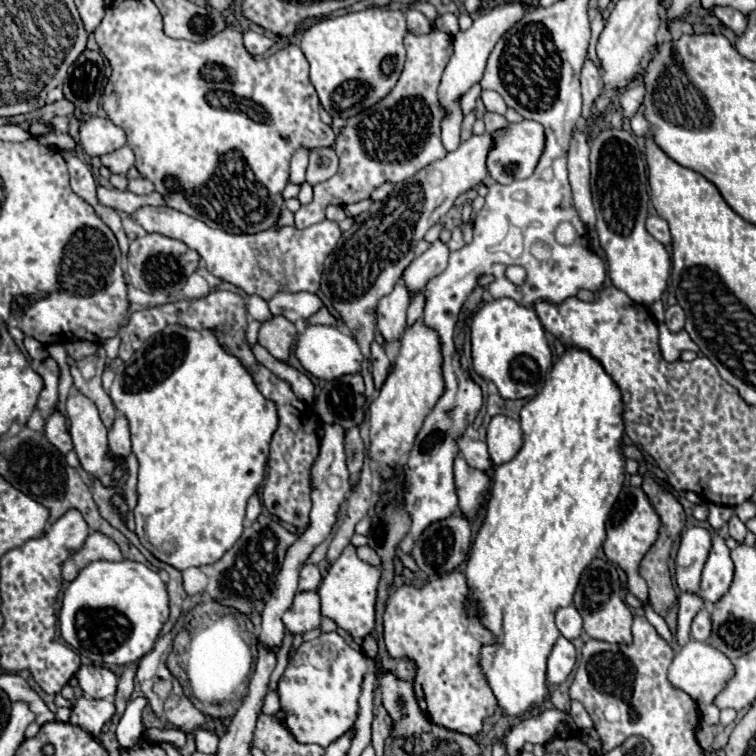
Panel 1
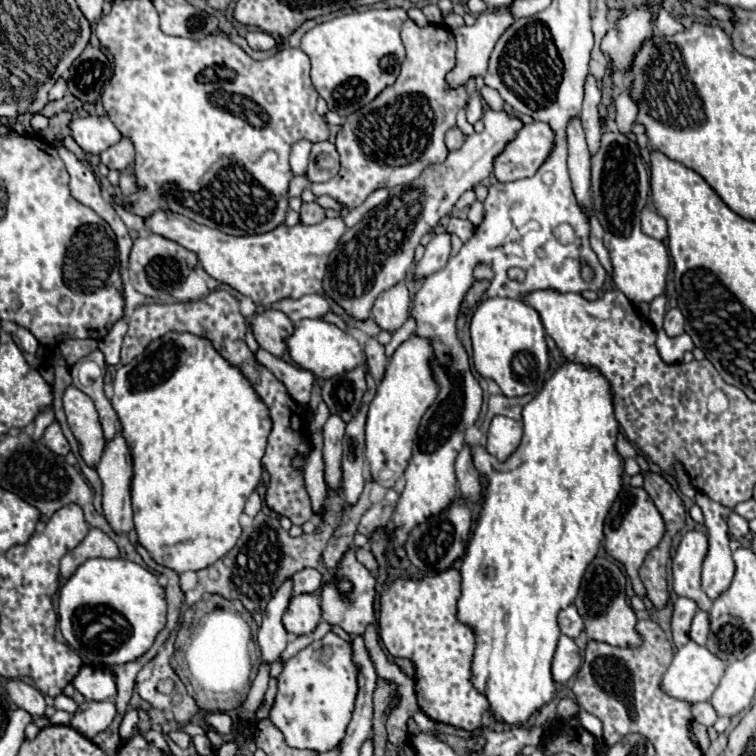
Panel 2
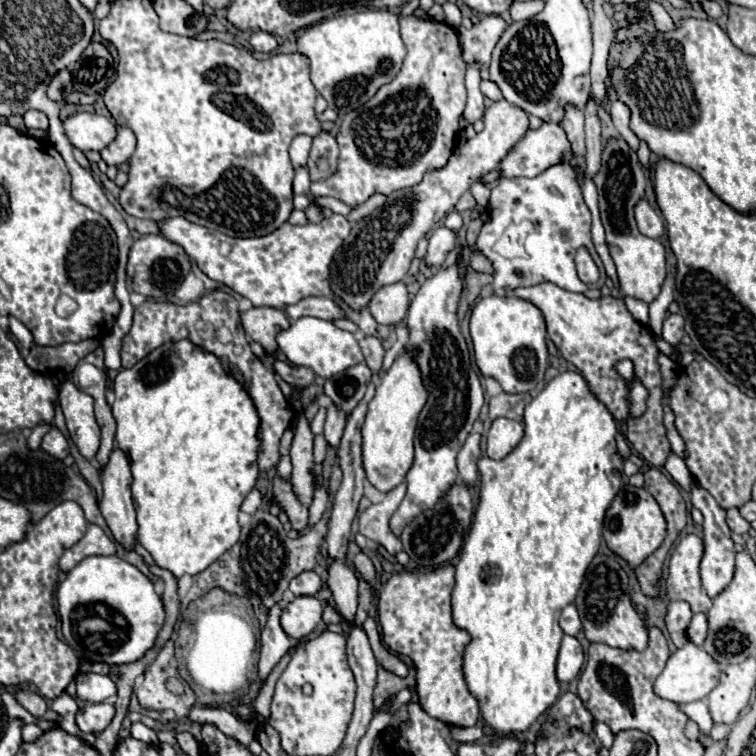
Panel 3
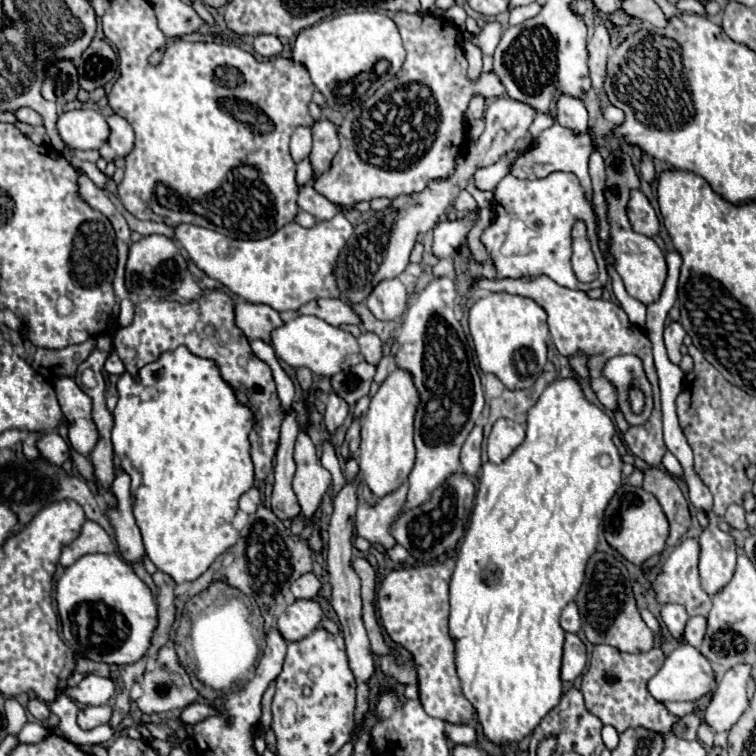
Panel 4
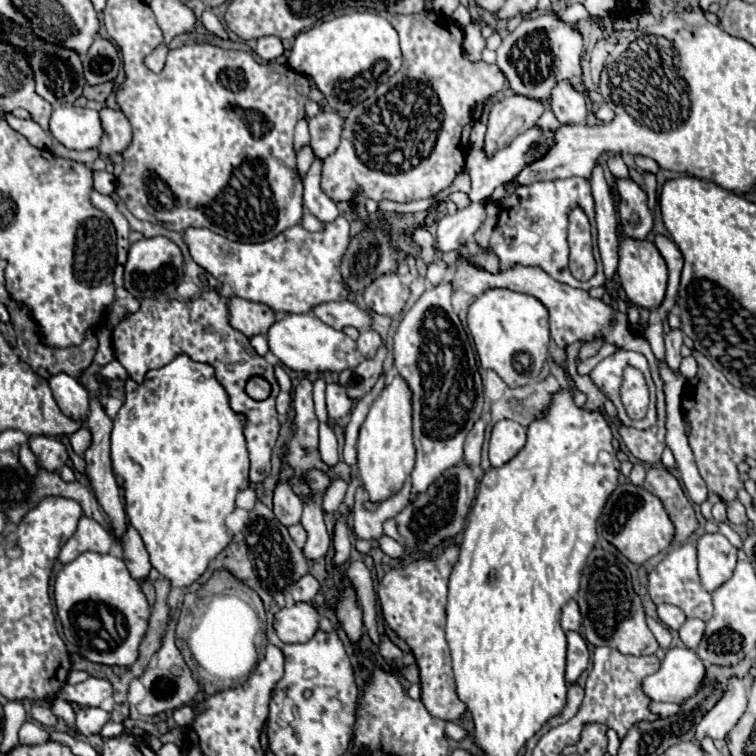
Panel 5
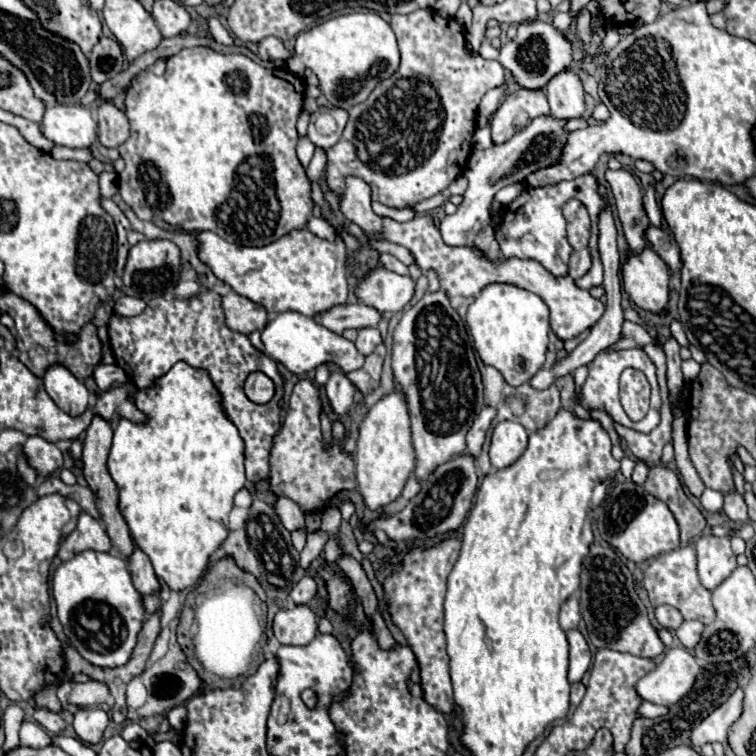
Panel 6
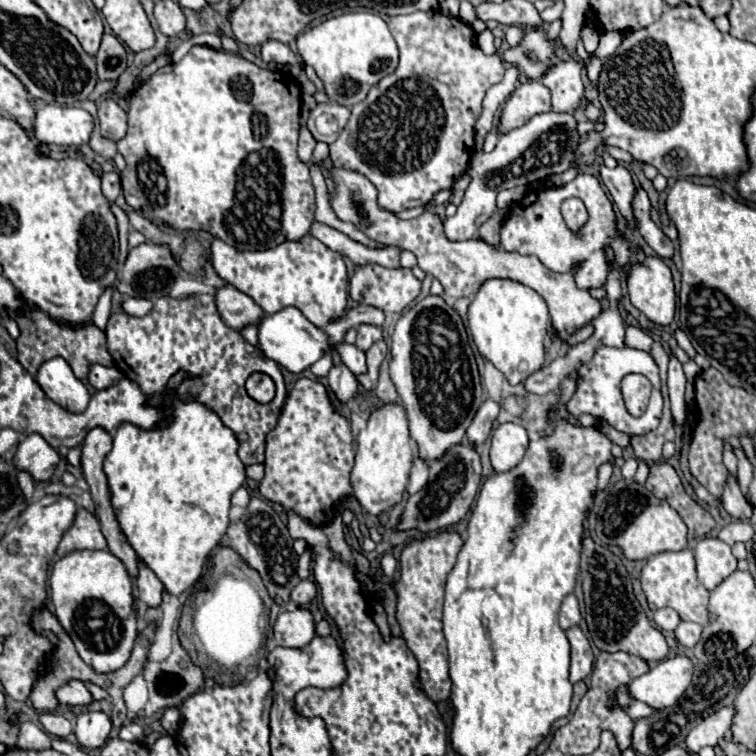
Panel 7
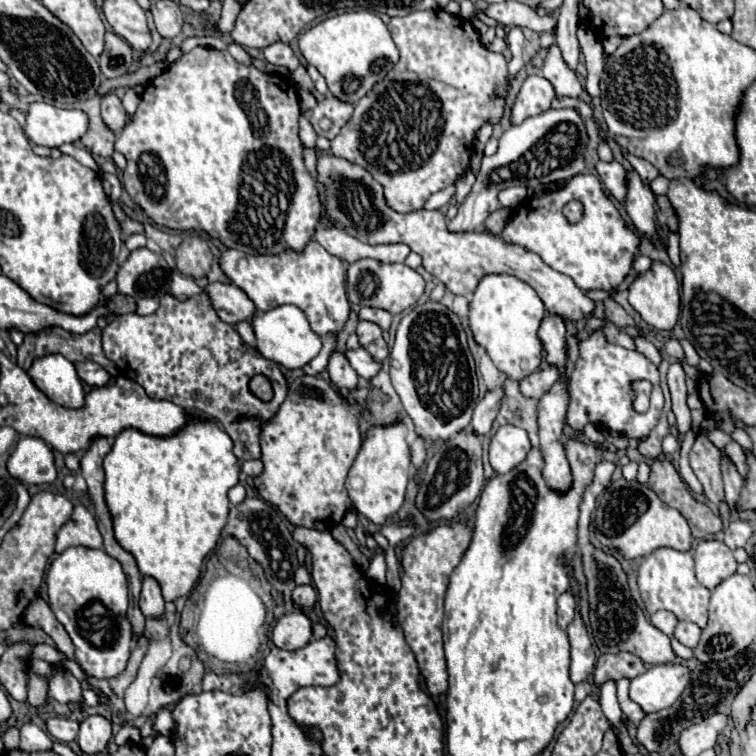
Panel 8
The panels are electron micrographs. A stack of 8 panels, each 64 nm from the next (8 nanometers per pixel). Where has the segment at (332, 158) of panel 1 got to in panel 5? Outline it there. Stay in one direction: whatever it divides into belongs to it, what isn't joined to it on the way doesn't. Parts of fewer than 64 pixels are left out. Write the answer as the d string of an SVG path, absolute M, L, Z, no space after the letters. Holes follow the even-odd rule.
M320 112L318 116L310 118L308 124L310 124L310 146L316 158L324 160L340 144L344 118L338 112Z

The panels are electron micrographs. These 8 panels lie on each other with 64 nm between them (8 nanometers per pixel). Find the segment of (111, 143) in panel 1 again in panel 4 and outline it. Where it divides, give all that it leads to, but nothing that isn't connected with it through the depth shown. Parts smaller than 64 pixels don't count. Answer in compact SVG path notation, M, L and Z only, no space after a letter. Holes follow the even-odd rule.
M68 110L58 114L56 130L68 148L90 150L100 148L108 138L108 124L96 110Z

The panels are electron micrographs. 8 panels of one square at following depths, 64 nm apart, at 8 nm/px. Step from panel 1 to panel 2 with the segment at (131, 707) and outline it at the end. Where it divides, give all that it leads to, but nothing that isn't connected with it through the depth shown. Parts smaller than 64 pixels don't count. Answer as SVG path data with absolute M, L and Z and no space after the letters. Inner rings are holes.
M128 710L122 724L120 724L120 736L124 740L130 740L136 734L136 722L138 722L138 712L136 710Z

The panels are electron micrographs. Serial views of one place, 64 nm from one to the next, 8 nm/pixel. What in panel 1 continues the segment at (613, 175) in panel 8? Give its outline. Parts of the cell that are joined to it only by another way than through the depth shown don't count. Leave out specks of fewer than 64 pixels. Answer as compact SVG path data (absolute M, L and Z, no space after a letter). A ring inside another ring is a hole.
M648 216L646 218L646 230L662 244L670 244L670 232L668 232L668 222L660 216Z

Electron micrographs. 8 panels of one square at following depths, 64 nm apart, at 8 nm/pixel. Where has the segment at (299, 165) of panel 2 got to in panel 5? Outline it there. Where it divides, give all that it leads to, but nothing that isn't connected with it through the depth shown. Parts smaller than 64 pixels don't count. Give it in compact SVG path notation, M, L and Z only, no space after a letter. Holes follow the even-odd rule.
M302 118L296 124L296 134L294 134L294 148L300 150L304 144L308 144L310 136L308 136L308 118Z

